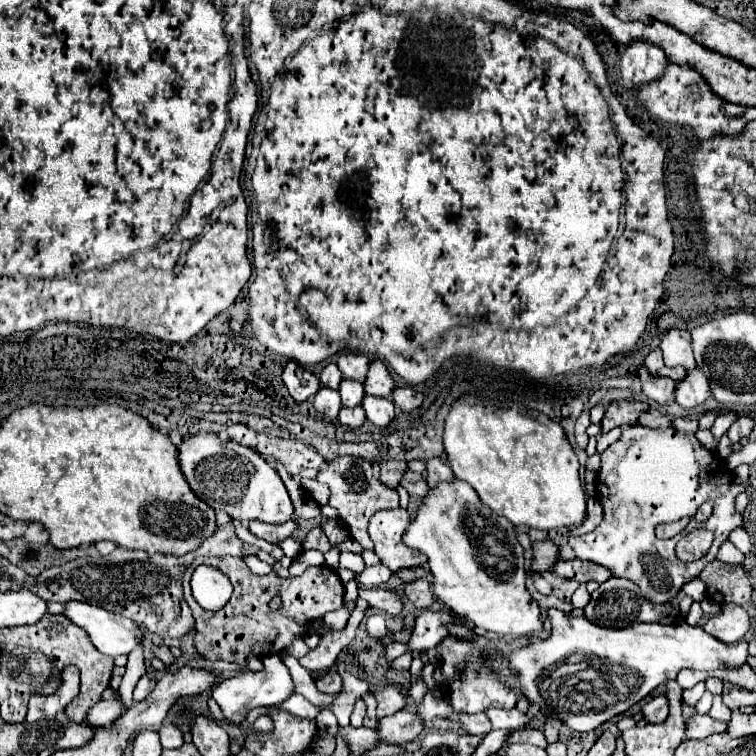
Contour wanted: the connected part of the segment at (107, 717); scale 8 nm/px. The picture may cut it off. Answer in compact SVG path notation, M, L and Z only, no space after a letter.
M120 699L100 701L100 703L96 703L96 707L92 707L92 711L88 711L84 723L90 725L90 727L110 725L120 713L122 713L122 703L120 703Z

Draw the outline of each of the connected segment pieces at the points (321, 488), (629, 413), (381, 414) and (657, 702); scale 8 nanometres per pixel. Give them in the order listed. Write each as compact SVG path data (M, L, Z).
M302 479L301 485L305 490L311 493L312 498L320 505L328 504L330 490L327 485L324 485L317 480Z
M614 401L614 403L610 403L604 413L604 419L602 419L602 433L608 433L614 427L636 423L644 411L648 411L648 405L642 401Z
M366 395L364 401L362 401L362 407L366 411L368 421L374 423L376 427L388 427L394 421L394 417L396 417L394 403L388 401L388 399Z
M664 695L650 697L650 701L644 703L642 715L648 723L662 723L668 717L668 701Z

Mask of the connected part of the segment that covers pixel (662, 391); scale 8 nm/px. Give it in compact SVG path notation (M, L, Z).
M640 367L638 375L642 379L642 391L646 393L648 399L658 401L658 403L670 403L670 401L674 401L676 381L672 381L668 377L656 377L646 367Z

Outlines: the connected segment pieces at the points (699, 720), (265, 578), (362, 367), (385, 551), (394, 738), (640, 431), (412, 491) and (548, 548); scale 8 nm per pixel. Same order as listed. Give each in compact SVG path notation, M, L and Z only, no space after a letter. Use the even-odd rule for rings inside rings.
M696 715L686 725L686 739L704 739L712 733L724 733L726 727L728 725L724 721L714 721L710 715Z
M198 557L194 559L182 579L184 585L184 599L192 609L192 615L196 619L194 631L194 645L198 653L208 661L226 661L242 667L248 671L248 657L264 657L264 655L276 655L282 653L292 645L294 639L304 639L308 633L308 625L312 625L316 619L324 617L330 611L336 611L344 603L344 585L334 569L322 565L322 567L308 567L298 577L282 579L274 573L270 575L254 575L246 563L240 557ZM198 565L212 565L220 569L232 583L234 593L230 601L220 611L206 611L202 609L192 593L190 593L190 571L194 571ZM272 593L278 593L282 597L282 611L272 613L268 609L268 601L272 599Z
M348 353L348 355L340 355L340 357L336 359L336 365L338 365L338 369L342 371L344 379L354 379L354 381L364 383L364 379L366 379L366 375L368 375L370 359L368 359L366 355Z
M402 507L390 511L378 511L370 519L370 539L374 541L374 553L394 573L404 567L426 565L428 561L428 557L420 555L420 551L412 551L410 547L404 547L402 535L408 523L410 523L410 515Z
M402 709L402 711L396 711L394 715L380 719L376 733L382 743L404 745L408 741L418 739L422 733L422 727L424 723L420 721L420 717L414 711Z
M626 427L622 437L602 453L598 501L604 507L604 519L592 533L570 537L568 543L578 559L600 563L614 577L634 581L642 595L652 603L668 603L684 583L692 581L702 567L716 557L718 547L728 539L732 527L742 525L742 515L734 509L734 499L744 489L746 485L734 483L726 463L706 451L692 433L680 433L672 427ZM706 501L714 503L714 513L698 523L694 513ZM682 515L688 515L690 523L676 537L660 541L654 535L656 523L678 521ZM696 527L708 527L716 533L716 539L704 559L684 563L676 555L676 543Z
M406 471L400 485L402 485L402 487L408 491L408 495L414 497L414 499L424 499L424 495L428 493L428 485L426 485L424 477L422 477L420 473L414 473L414 471Z
M544 541L544 543L534 543L534 561L532 561L532 571L536 573L544 573L550 571L554 567L554 563L558 561L558 547L552 541Z

